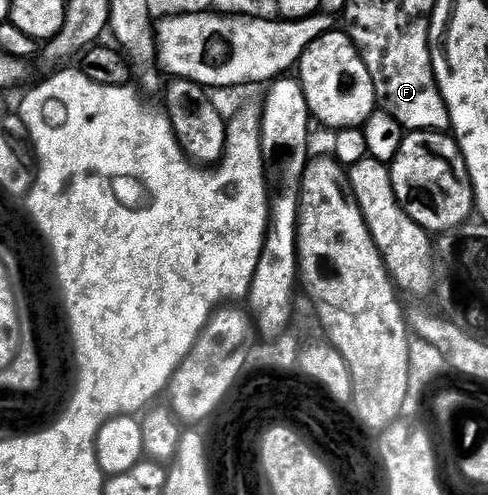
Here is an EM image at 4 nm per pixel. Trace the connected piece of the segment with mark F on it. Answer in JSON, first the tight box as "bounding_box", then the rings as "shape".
{"bounding_box":[349,35,450,132],"shape":[[[349,35],[356,45],[364,65],[368,65],[368,73],[372,77],[374,97],[377,106],[388,112],[407,132],[411,131],[436,131],[449,132],[450,114],[446,108],[446,102],[442,96],[442,90],[438,88],[438,82],[434,76],[434,66],[430,64],[430,35]]]}

